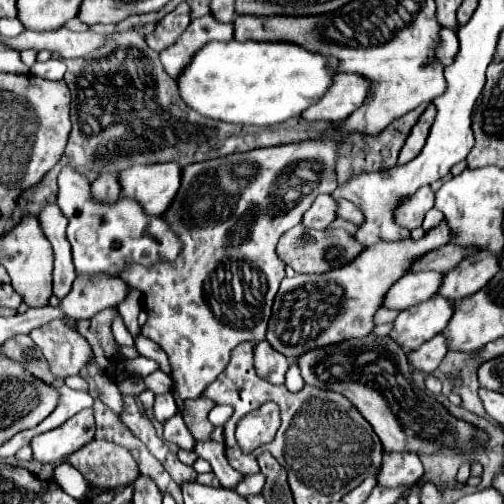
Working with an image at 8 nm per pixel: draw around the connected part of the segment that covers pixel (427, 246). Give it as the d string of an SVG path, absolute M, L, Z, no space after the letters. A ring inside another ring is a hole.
M442 221L438 227L426 231L426 235L418 241L378 241L340 269L320 275L294 275L292 279L284 277L268 323L268 343L288 361L296 361L296 357L308 349L368 335L374 329L372 317L380 309L390 285L404 277L410 271L410 265L424 257L424 253L440 249L450 241L452 231L448 229L448 223Z

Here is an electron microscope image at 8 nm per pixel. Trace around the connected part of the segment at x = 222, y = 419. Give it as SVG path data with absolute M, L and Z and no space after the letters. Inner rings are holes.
M216 405L216 407L210 411L208 419L210 419L212 425L224 425L230 415L232 415L232 407L228 407L228 405Z

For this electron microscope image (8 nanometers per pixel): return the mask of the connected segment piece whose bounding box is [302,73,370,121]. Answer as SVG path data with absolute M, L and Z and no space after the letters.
M338 73L330 91L312 107L308 107L302 117L308 121L342 121L358 109L370 91L370 81L356 73Z

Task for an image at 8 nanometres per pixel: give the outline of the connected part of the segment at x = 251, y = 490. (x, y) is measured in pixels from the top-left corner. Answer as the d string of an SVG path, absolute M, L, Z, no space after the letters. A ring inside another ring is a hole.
M261 472L253 475L245 475L235 490L243 497L260 494L263 490L265 480L266 478Z

